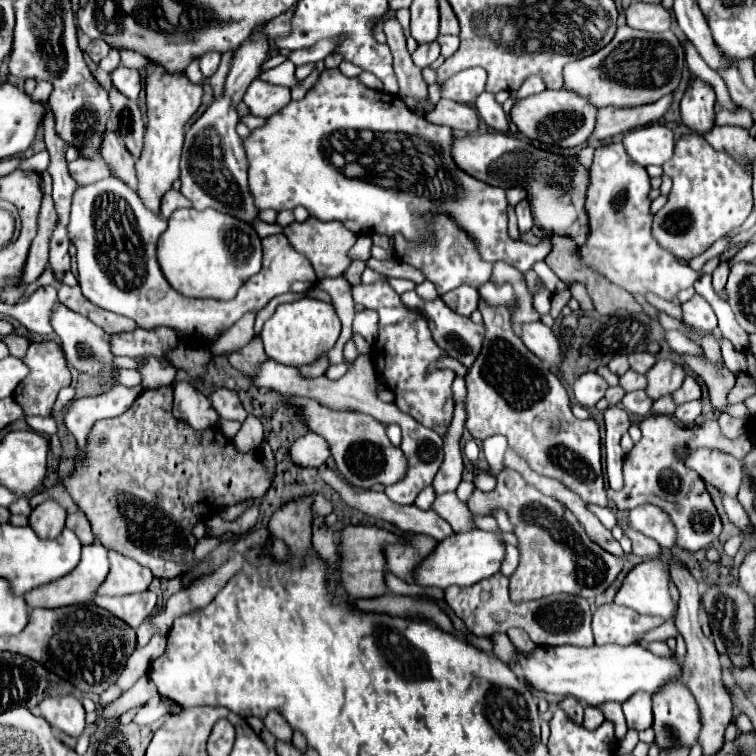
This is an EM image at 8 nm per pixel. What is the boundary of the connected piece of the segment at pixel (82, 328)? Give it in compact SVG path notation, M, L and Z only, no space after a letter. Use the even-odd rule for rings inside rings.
M56 304L50 312L50 326L54 328L54 332L60 336L66 358L72 362L72 366L78 372L90 374L90 376L98 376L98 372L102 368L108 368L112 364L112 352L110 352L110 336L98 328L94 322L90 322L86 316L80 316L78 312L68 310L64 304Z

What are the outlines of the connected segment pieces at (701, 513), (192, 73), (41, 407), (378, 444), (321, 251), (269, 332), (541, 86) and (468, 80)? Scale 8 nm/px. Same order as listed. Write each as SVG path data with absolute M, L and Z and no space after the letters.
M648 416L642 420L642 440L624 458L624 486L620 490L608 490L610 500L616 502L618 510L630 511L642 504L654 504L662 508L676 526L676 546L682 550L696 552L710 546L722 530L722 522L712 504L704 480L690 468L682 464L674 448L686 444L686 448L710 446L724 452L748 452L754 448L754 442L744 442L744 436L738 440L728 440L716 420L708 420L698 430L678 428L668 416Z
M193 59L191 63L185 70L186 76L191 82L195 84L204 84L207 82L207 79L203 76L200 67L199 67L199 59Z
M32 342L22 362L30 368L30 374L20 382L18 390L14 392L14 400L22 406L24 416L50 416L60 388L70 386L70 372L62 350L58 348L56 342L40 342L40 344Z
M282 394L282 402L288 408L292 408L292 412L300 418L302 426L306 426L308 430L312 430L328 440L338 472L352 486L358 486L358 488L372 488L374 484L388 486L388 484L396 484L400 478L404 478L406 458L400 448L392 446L392 442L386 436L386 424L380 424L380 420L376 420L368 414L362 414L362 412L332 410L332 408L322 406L318 400L292 396L292 394Z
M310 216L304 222L292 222L290 226L284 228L284 236L290 240L292 248L300 254L304 254L310 264L314 266L314 272L318 276L318 280L322 278L336 278L342 276L344 270L350 266L350 260L346 256L346 252L354 246L356 242L356 234L350 232L348 228L344 228L344 224L340 224L338 220L334 222L322 222L314 216Z
M300 298L292 304L282 304L280 308L276 308L274 316L266 320L260 332L266 356L280 364L288 364L296 368L304 364L312 364L320 354L332 350L338 336L340 336L340 318L334 306L314 298Z
M528 76L524 80L524 84L520 86L520 90L516 90L516 100L524 100L524 98L528 98L532 94L542 92L542 90L546 90L544 80L540 80L540 76Z
M484 68L462 70L462 72L454 74L452 78L448 78L446 82L440 84L442 98L456 100L462 104L474 104L476 98L484 92L484 86L486 86Z

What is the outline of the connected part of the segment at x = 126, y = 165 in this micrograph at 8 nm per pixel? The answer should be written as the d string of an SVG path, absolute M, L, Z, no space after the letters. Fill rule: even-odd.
M112 132L104 134L100 154L102 154L104 162L108 164L112 176L116 176L124 184L128 184L132 190L138 190L138 178L136 178L136 168L134 168L136 162L132 158L132 154L124 148L124 142L116 134L112 134Z

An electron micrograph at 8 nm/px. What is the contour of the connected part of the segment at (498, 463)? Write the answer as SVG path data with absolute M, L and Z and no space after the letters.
M492 436L488 438L486 442L482 442L482 450L484 450L484 456L490 464L490 472L492 474L498 474L500 470L504 470L504 450L506 450L506 440L504 436Z

